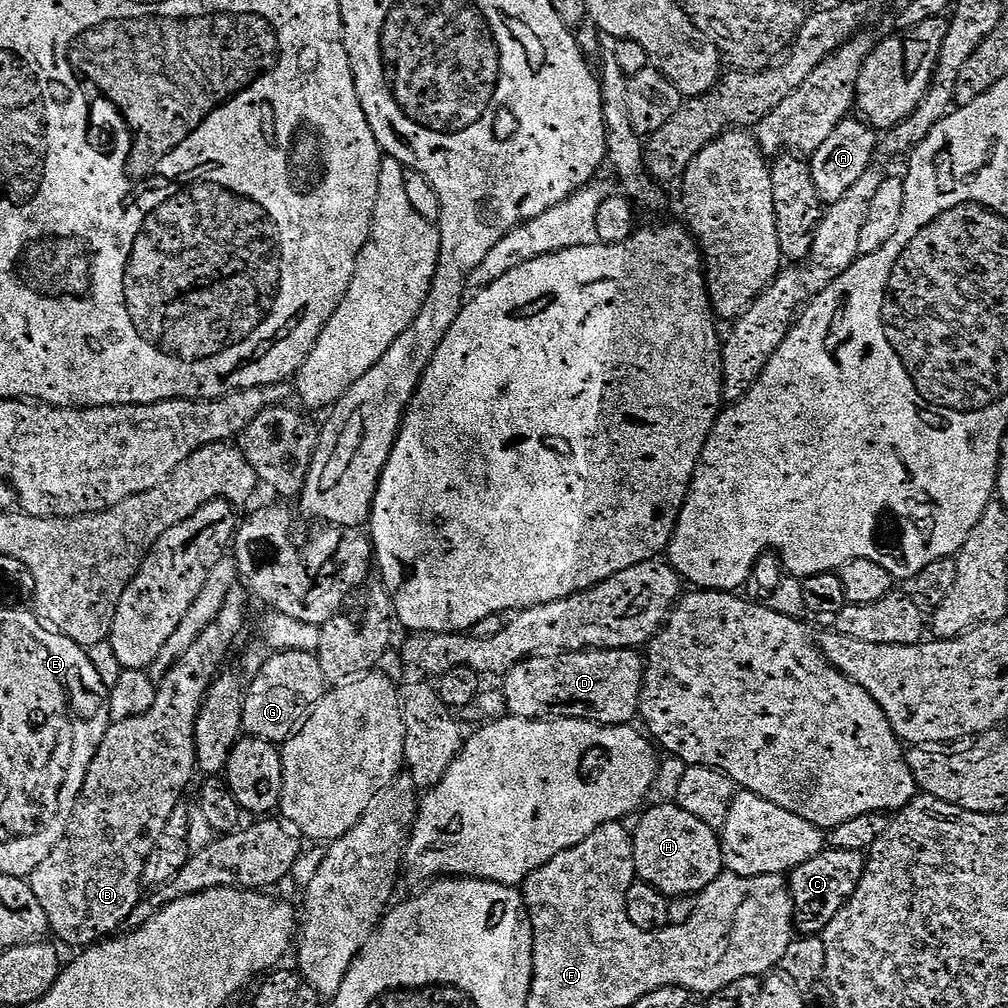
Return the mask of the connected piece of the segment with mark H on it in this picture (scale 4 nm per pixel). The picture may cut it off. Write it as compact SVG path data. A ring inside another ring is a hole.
M660 802L655 805L640 820L636 832L632 836L632 849L634 850L634 862L636 863L637 877L643 883L654 886L659 892L669 898L677 896L691 896L704 891L710 882L714 882L725 871L724 855L720 849L721 837L717 829L698 822L686 810L682 810L675 802Z

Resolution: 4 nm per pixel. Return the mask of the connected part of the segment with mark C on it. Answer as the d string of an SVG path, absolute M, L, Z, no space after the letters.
M825 847L810 862L793 868L790 873L790 891L794 909L794 924L801 933L820 934L824 927L842 910L842 906L854 894L864 873L866 856L854 850L838 850Z

